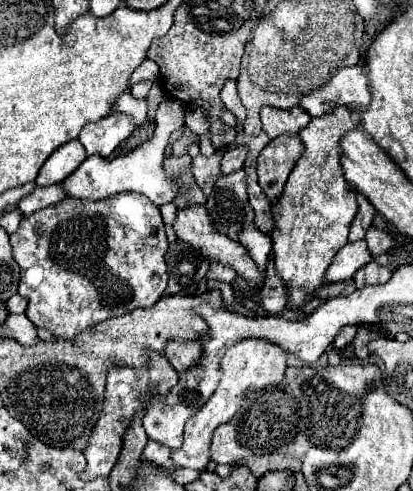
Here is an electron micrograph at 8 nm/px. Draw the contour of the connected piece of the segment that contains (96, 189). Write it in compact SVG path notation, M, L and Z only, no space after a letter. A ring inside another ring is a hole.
M165 99L155 117L155 135L133 149L127 155L119 155L115 159L105 159L101 155L89 155L61 185L69 197L75 199L105 199L121 191L135 191L143 193L153 205L161 207L165 203L171 203L177 195L177 187L163 171L163 153L169 143L169 135L175 131L175 123L185 123L185 103L177 99Z

